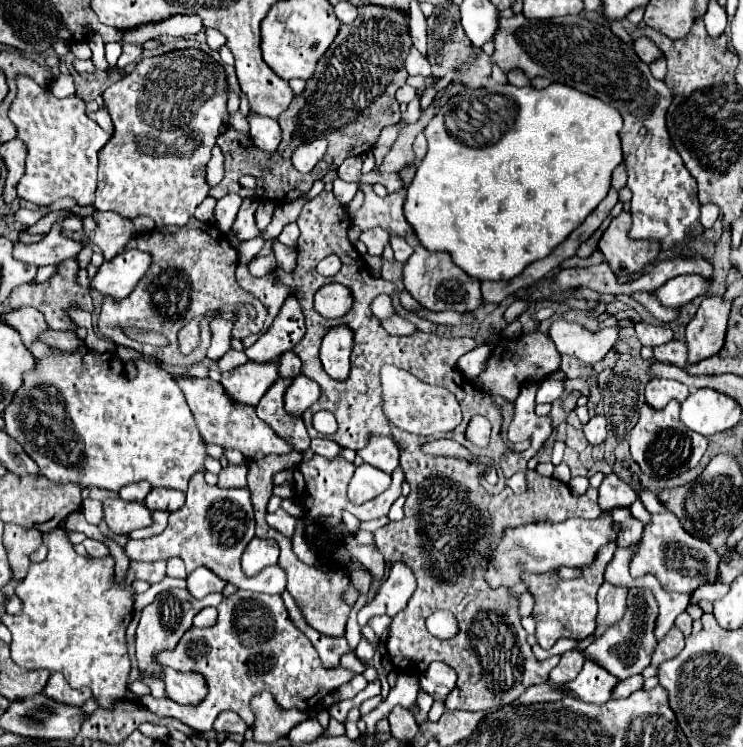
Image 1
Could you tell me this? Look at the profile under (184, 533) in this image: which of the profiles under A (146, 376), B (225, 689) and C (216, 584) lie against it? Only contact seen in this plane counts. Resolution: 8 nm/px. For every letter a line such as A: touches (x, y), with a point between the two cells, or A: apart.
A: touches (190, 478)
B: touches (259, 591)
C: touches (209, 570)

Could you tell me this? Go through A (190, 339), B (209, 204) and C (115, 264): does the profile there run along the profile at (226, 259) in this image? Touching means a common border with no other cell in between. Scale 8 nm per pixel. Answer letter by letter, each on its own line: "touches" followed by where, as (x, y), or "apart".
A: touches (178, 340)
B: touches (202, 221)
C: touches (140, 278)

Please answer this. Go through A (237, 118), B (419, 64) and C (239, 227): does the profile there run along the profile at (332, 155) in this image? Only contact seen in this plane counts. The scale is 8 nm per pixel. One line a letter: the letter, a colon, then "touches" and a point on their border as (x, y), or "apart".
A: touches (238, 130)
B: touches (404, 61)
C: touches (251, 198)

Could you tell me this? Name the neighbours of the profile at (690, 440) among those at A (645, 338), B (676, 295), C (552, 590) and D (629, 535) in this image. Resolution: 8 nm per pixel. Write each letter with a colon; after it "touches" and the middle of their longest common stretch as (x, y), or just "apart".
A: apart
B: apart
C: apart
D: apart

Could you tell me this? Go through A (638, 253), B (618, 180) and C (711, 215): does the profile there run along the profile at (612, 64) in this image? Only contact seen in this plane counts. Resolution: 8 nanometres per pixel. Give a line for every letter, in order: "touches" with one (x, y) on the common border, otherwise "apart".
A: touches (643, 237)
B: touches (626, 172)
C: touches (698, 219)

